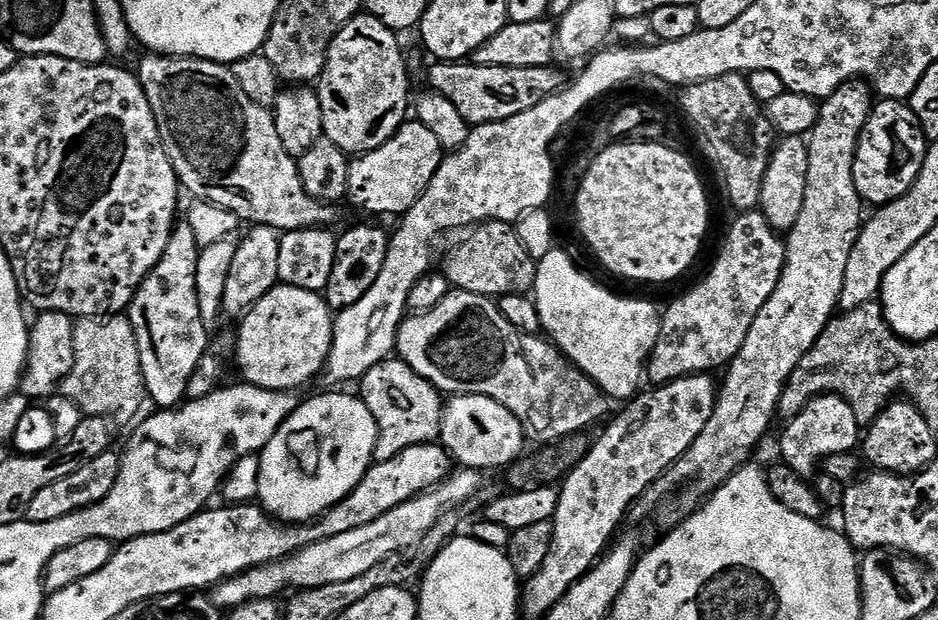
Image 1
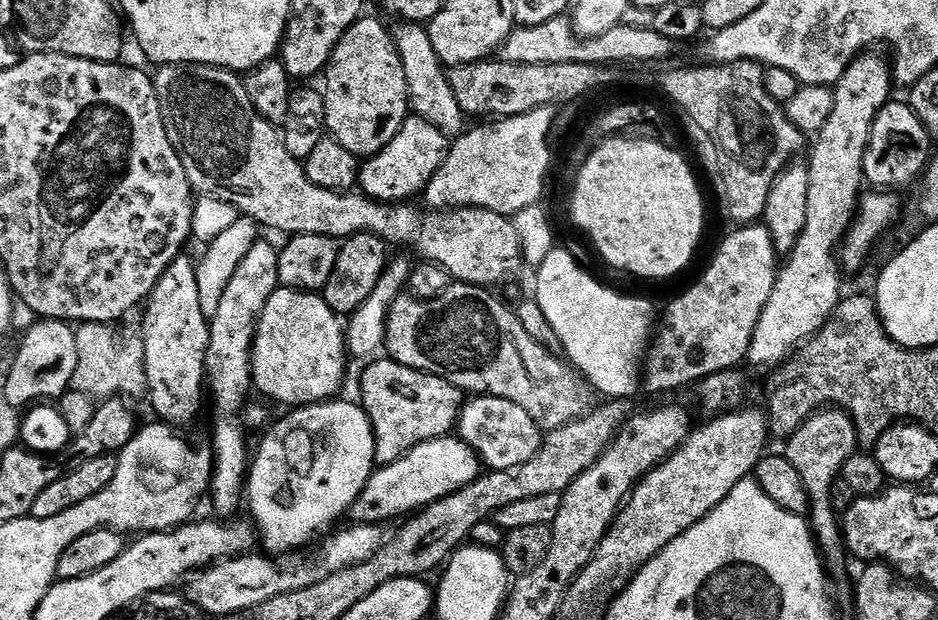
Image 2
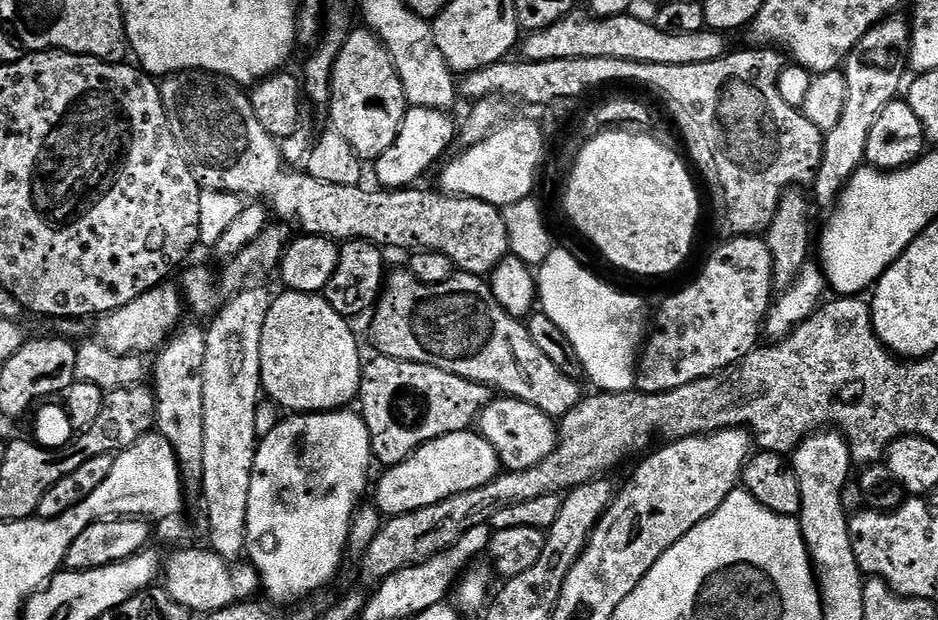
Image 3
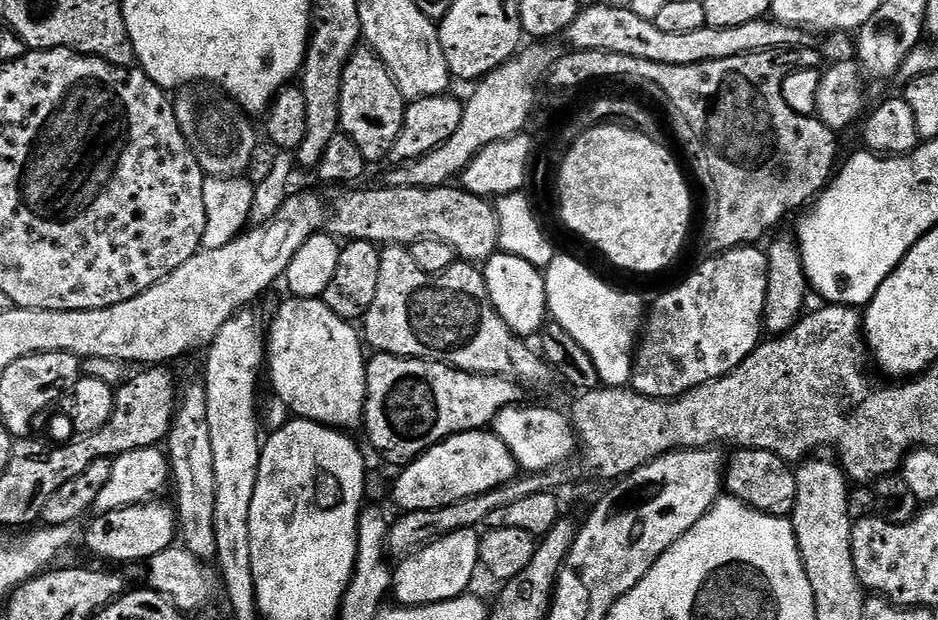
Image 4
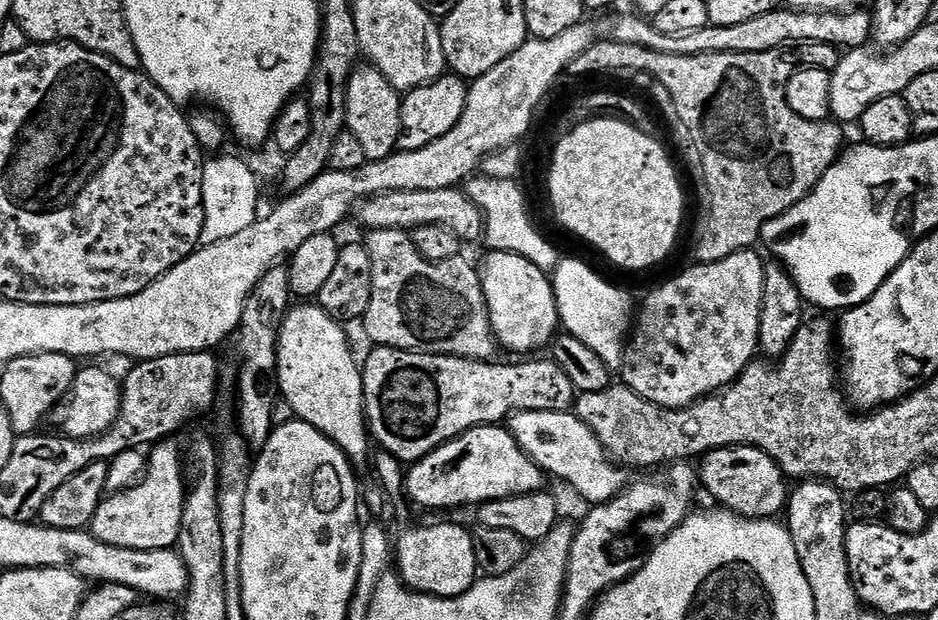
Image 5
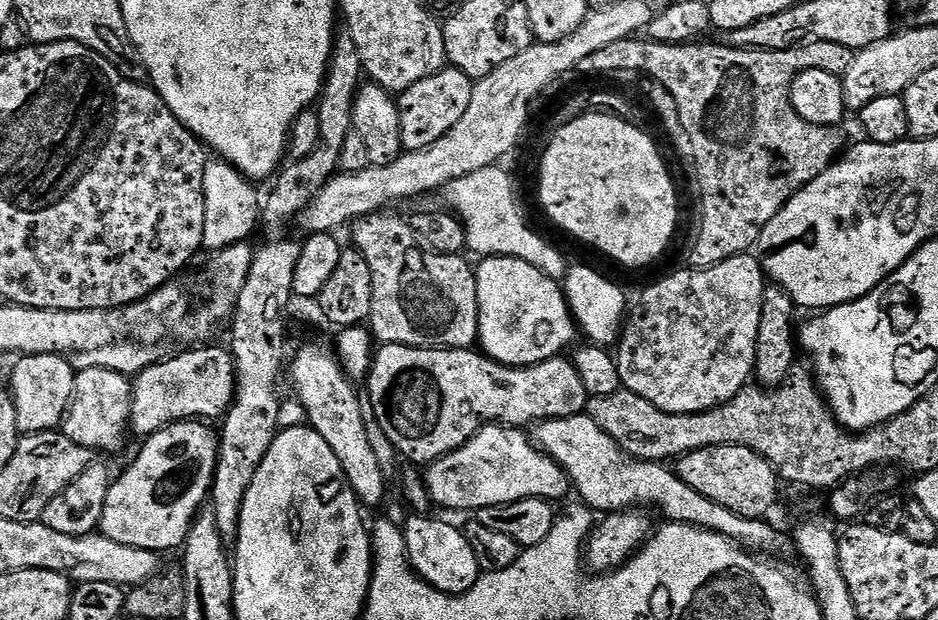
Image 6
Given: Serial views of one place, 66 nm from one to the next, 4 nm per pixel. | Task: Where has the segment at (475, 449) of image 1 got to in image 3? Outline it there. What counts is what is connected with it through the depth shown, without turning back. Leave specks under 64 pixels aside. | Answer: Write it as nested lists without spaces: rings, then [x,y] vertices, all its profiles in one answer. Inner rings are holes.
[[[496,398],[489,402],[480,411],[478,431],[490,446],[494,446],[501,465],[510,472],[521,472],[542,462],[556,448],[558,439],[558,424],[553,417],[526,402],[511,398]]]

